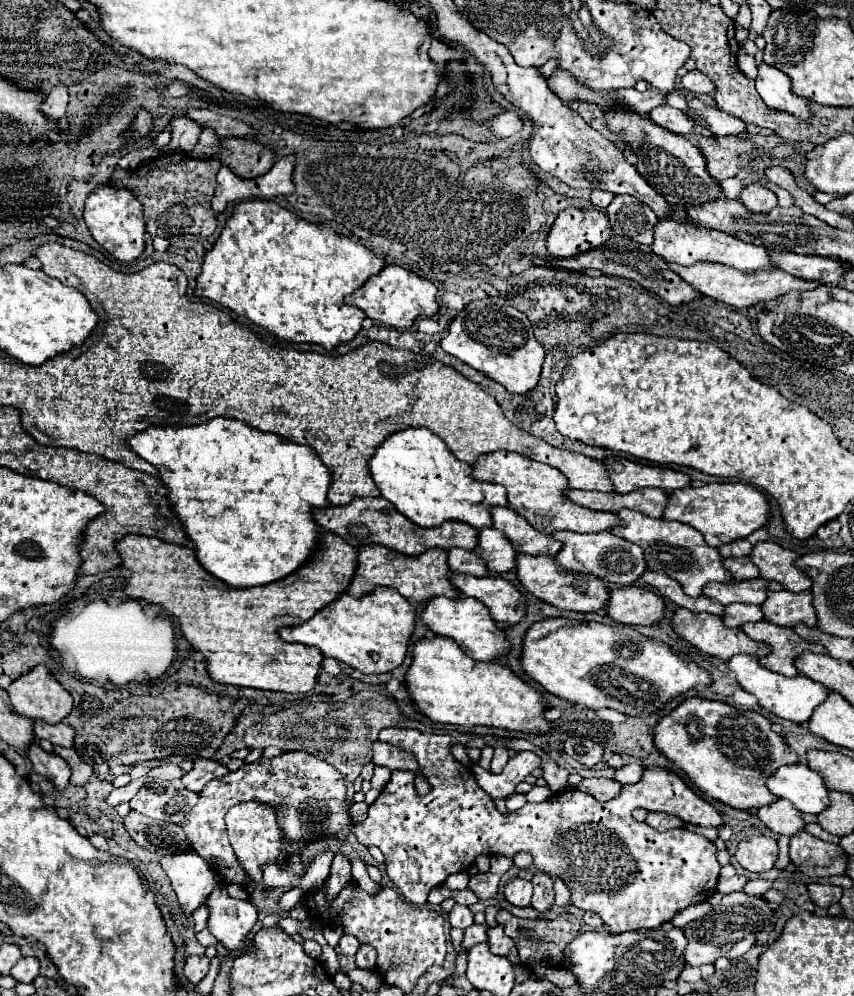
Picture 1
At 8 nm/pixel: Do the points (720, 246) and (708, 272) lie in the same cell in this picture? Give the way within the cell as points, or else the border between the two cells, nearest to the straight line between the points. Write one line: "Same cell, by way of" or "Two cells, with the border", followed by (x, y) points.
Two cells, with the border (667, 262), (690, 266), (698, 261), (711, 261), (730, 265), (730, 267), (735, 267), (742, 271), (773, 271), (778, 267)

